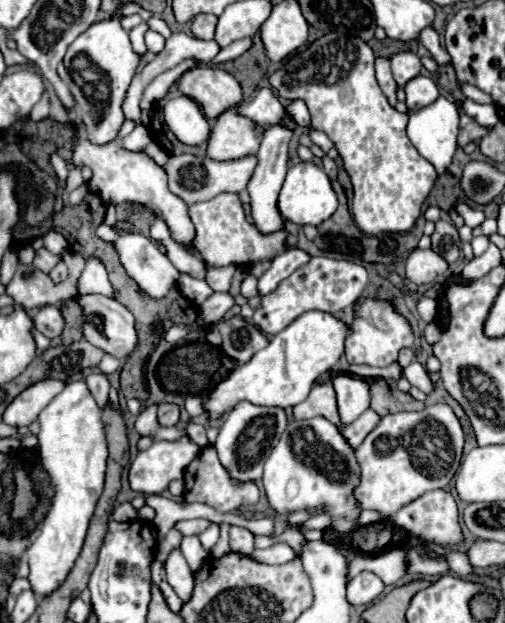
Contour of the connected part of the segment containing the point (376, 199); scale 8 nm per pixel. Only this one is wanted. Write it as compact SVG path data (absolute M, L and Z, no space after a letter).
M326 34L312 42L306 50L300 50L290 60L286 60L284 68L276 70L270 76L270 88L278 92L280 100L302 98L312 116L312 130L322 130L334 142L354 186L352 212L358 228L370 236L378 236L384 232L406 234L414 228L422 204L430 194L438 174L434 166L426 158L422 158L418 150L410 144L406 136L408 116L398 114L398 110L388 104L386 96L382 96L382 90L378 88L374 76L374 60L376 56L372 48L358 36Z

